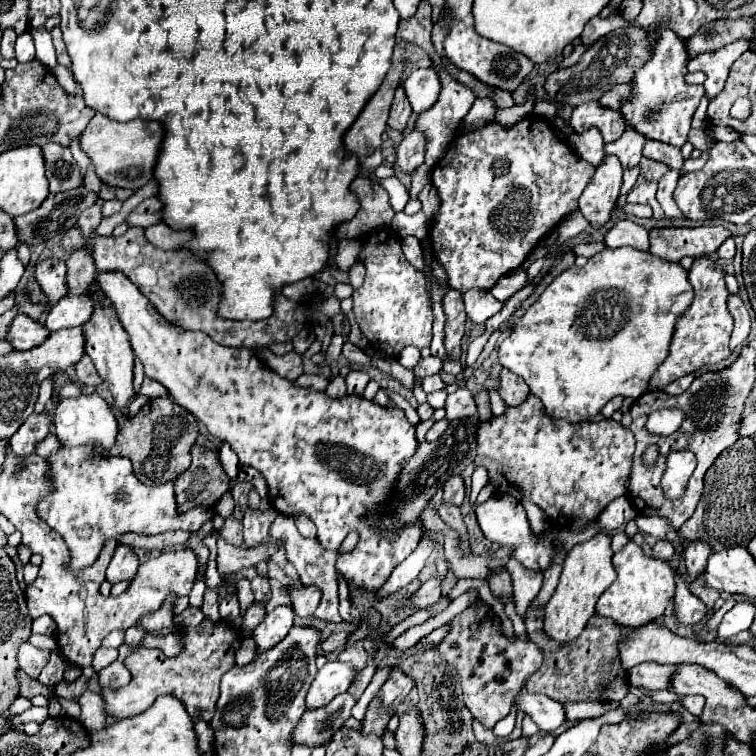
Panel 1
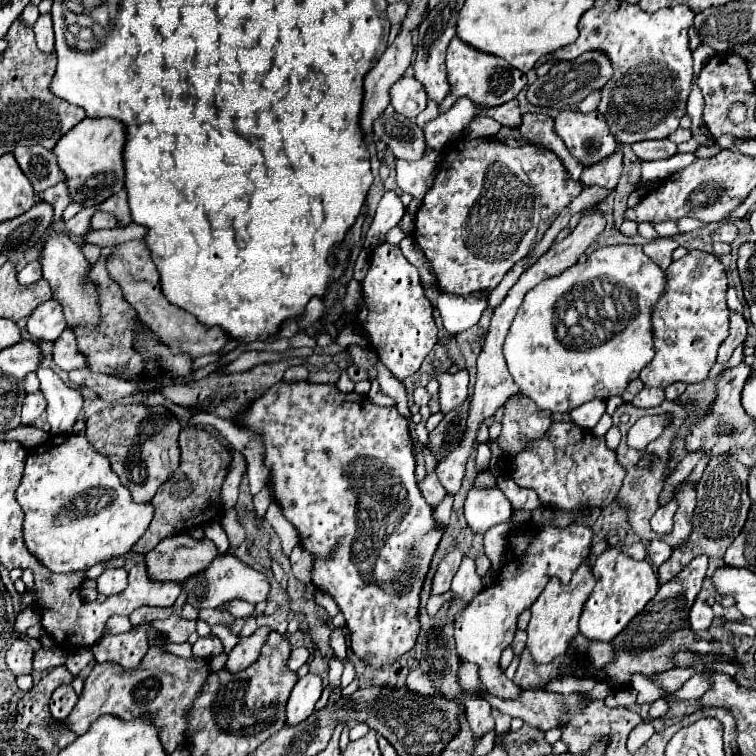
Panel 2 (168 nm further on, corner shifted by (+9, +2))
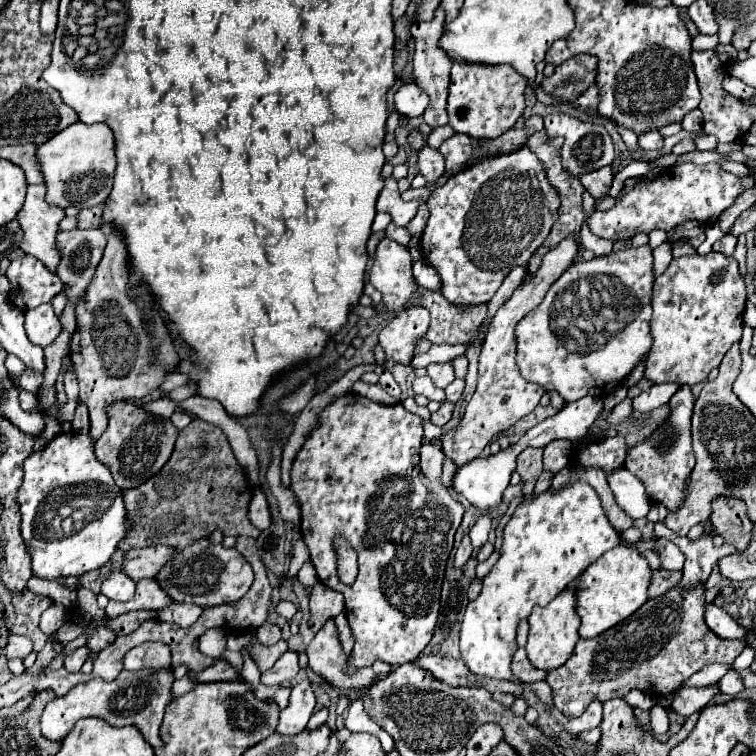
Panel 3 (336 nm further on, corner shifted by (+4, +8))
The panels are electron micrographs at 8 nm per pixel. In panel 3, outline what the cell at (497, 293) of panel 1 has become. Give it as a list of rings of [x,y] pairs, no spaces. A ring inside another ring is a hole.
[[[424,260],[414,262],[414,278],[418,280],[418,284],[424,290],[430,290],[430,292],[440,292],[442,290],[442,282],[438,280],[436,270],[430,264],[426,264]]]

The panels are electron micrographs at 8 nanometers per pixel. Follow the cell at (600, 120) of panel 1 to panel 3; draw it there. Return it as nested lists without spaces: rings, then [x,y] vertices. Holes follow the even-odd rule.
[[[556,112],[556,114],[548,114],[544,116],[544,130],[548,132],[548,136],[564,136],[564,146],[562,146],[562,166],[566,166],[566,170],[570,170],[574,176],[582,176],[586,172],[598,170],[602,166],[612,164],[614,160],[614,142],[612,136],[608,134],[608,130],[602,124],[594,124],[594,122],[584,122],[580,118],[574,118],[570,114],[564,112]]]

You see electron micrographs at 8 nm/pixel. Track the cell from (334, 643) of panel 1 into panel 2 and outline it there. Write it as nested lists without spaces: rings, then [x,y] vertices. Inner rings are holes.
[[[295,648],[293,652],[291,652],[291,656],[289,656],[289,660],[287,660],[287,668],[291,670],[291,672],[297,672],[305,662],[307,662],[307,658],[309,658],[309,652],[307,652],[307,648]]]

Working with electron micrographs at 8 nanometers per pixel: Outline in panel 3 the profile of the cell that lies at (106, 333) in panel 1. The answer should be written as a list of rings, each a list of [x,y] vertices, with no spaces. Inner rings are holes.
[[[28,186],[26,202],[18,212],[18,222],[24,230],[24,240],[20,248],[44,262],[44,266],[56,274],[62,252],[56,244],[60,232],[58,224],[64,218],[64,208],[46,202],[46,186]]]

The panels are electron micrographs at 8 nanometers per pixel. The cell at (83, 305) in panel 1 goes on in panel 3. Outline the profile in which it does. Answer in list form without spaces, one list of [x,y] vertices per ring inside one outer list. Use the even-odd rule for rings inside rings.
[[[42,304],[26,312],[26,334],[30,342],[46,348],[60,334],[60,320],[52,310],[52,304]]]

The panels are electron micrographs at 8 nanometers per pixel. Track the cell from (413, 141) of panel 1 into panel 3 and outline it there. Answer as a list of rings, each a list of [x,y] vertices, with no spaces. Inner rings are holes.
[[[438,8],[436,10],[436,16],[432,22],[428,24],[416,24],[410,28],[412,32],[412,38],[414,38],[414,78],[416,78],[416,86],[422,88],[428,96],[430,96],[430,104],[428,108],[424,110],[422,118],[426,120],[426,124],[430,128],[438,128],[438,126],[444,126],[448,122],[448,116],[446,116],[446,96],[448,96],[448,80],[450,80],[450,66],[452,66],[452,60],[448,58],[448,54],[438,46],[438,40],[442,38],[442,26],[444,26],[444,10]]]

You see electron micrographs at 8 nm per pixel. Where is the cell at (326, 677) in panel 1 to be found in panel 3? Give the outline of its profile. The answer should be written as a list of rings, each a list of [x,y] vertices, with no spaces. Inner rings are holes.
[[[302,680],[300,684],[296,684],[292,688],[288,706],[280,712],[278,732],[286,734],[286,736],[302,732],[306,728],[310,716],[312,716],[314,704],[316,704],[316,696],[312,692],[310,680]]]

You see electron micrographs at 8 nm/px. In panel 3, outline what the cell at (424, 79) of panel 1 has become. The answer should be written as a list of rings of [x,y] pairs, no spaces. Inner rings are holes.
[[[402,82],[394,94],[394,106],[400,114],[406,114],[410,118],[422,116],[428,106],[428,96],[414,82]]]

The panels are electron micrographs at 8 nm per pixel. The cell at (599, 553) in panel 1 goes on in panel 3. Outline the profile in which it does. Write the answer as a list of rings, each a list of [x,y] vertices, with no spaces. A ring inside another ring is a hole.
[[[566,588],[562,590],[548,606],[544,608],[534,608],[528,622],[530,622],[530,632],[528,632],[528,644],[526,644],[526,652],[528,652],[528,658],[530,662],[536,666],[536,668],[544,668],[544,670],[554,670],[558,666],[562,666],[576,642],[580,640],[578,636],[578,628],[580,628],[580,620],[578,620],[578,614],[576,614],[576,590],[574,588]]]

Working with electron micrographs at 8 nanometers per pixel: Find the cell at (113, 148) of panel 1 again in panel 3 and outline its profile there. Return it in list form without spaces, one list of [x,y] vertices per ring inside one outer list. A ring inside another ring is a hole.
[[[74,122],[54,138],[38,146],[38,158],[42,166],[42,174],[48,186],[48,202],[58,204],[62,208],[92,208],[96,204],[104,204],[112,192],[114,170],[116,170],[116,144],[114,132],[106,122],[84,124]]]

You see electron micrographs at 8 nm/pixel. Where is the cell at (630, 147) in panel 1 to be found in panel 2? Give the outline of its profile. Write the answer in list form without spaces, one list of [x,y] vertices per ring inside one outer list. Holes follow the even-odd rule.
[[[619,148],[615,154],[601,160],[599,164],[585,168],[581,174],[581,182],[585,186],[603,186],[603,188],[613,190],[617,186],[621,170],[623,170],[623,152]]]

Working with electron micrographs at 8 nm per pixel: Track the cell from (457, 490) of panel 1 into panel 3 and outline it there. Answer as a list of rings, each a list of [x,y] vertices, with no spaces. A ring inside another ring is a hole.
[[[570,234],[556,248],[552,248],[546,254],[546,258],[542,258],[542,264],[536,270],[536,274],[532,274],[522,286],[518,286],[514,290],[514,294],[500,306],[500,310],[492,318],[484,346],[482,346],[482,354],[480,354],[476,392],[472,394],[460,424],[454,430],[442,434],[442,444],[444,444],[442,450],[448,458],[454,460],[456,466],[464,466],[466,462],[478,458],[478,454],[484,450],[484,446],[498,432],[510,428],[512,424],[516,424],[522,416],[530,414],[540,404],[540,398],[544,394],[542,386],[534,386],[534,384],[526,382],[518,372],[516,354],[514,354],[514,326],[518,320],[524,318],[526,312],[530,312],[544,298],[544,294],[552,286],[552,282],[556,278],[560,278],[560,274],[578,258],[578,254],[580,254],[578,244],[580,244],[578,236]]]

